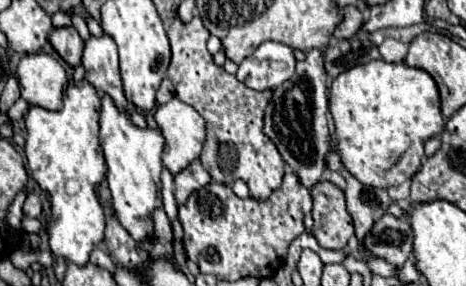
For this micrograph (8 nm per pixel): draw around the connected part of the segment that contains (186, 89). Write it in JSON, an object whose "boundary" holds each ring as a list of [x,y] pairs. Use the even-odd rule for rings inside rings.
{"boundary":[[[175,16],[167,28],[167,36],[173,52],[169,80],[175,84],[175,94],[179,100],[191,104],[207,122],[207,138],[201,152],[203,168],[213,180],[243,180],[253,198],[269,198],[271,192],[279,188],[279,182],[282,182],[285,174],[285,162],[279,150],[263,134],[263,116],[271,98],[271,90],[251,90],[235,76],[227,74],[223,66],[213,62],[213,56],[207,50],[209,30],[203,26],[199,16],[193,16],[189,22],[183,22],[179,16]]]}

